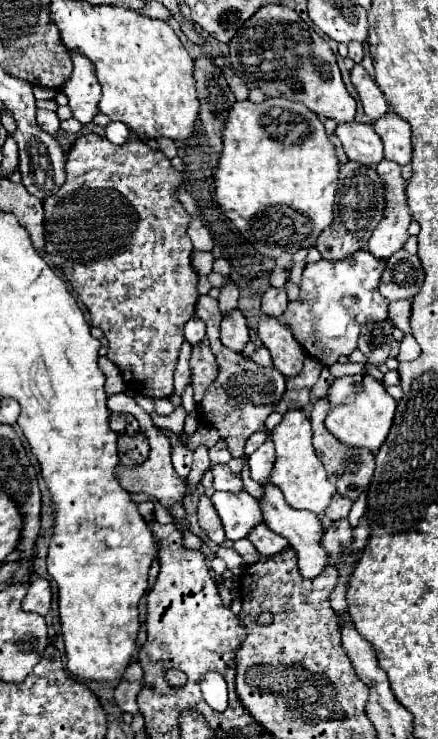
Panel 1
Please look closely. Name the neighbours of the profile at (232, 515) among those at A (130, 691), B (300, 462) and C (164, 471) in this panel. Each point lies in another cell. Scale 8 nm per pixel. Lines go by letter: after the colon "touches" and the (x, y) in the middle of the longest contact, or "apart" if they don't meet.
A: apart
B: apart
C: apart

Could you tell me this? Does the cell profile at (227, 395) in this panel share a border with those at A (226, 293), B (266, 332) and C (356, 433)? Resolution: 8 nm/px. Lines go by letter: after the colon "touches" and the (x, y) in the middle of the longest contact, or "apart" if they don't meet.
A: touches (219, 307)
B: touches (279, 372)
C: apart

